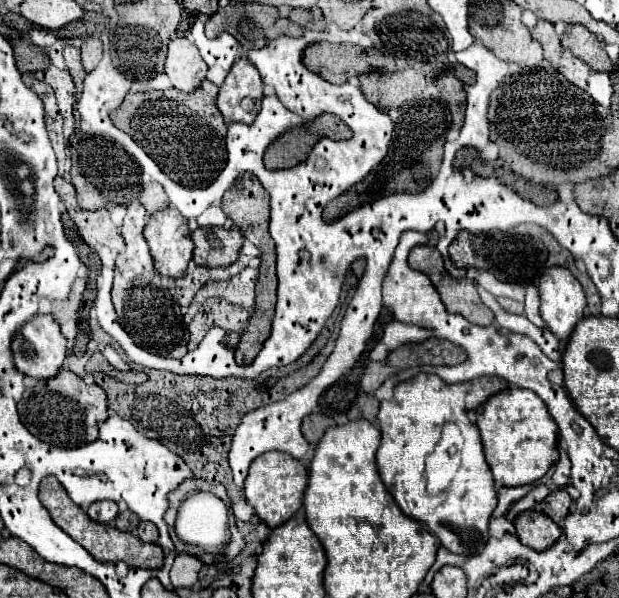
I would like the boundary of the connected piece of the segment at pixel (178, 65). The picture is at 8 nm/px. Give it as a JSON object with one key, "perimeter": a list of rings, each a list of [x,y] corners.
{"perimeter":[[[188,39],[170,41],[166,57],[166,75],[178,91],[190,93],[198,89],[198,85],[206,79],[206,71],[208,65],[200,57],[196,45],[192,45]]]}

